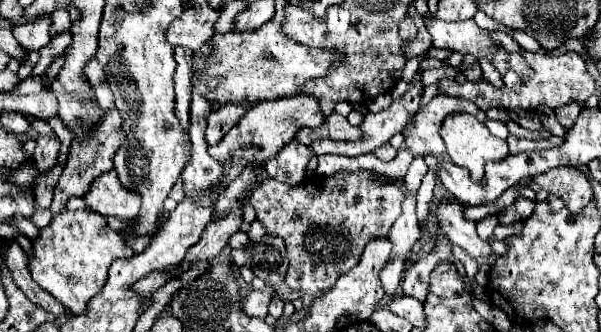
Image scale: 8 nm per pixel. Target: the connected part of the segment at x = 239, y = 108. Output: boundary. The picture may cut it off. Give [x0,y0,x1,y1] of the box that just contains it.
[205,103,251,145]

